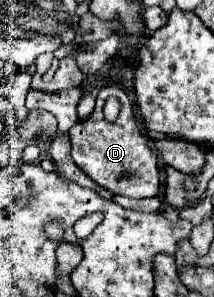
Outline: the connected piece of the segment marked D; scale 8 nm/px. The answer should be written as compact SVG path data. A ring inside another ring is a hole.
M116 85L102 87L96 97L94 113L86 121L78 121L70 131L70 143L72 143L72 159L74 163L100 187L116 193L126 195L132 199L144 199L144 197L156 197L160 189L158 179L158 157L150 149L146 137L140 133L134 107L128 97L128 93ZM108 97L116 97L120 101L120 115L116 121L106 121L102 109Z

